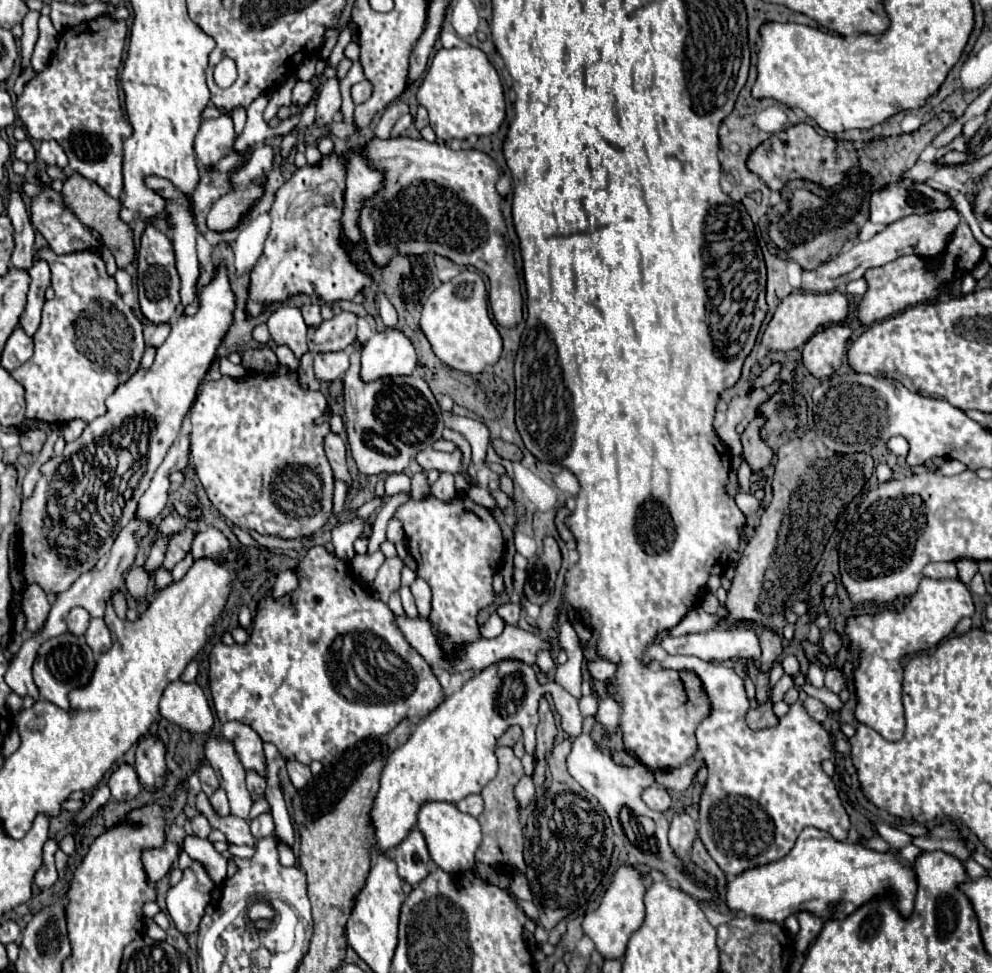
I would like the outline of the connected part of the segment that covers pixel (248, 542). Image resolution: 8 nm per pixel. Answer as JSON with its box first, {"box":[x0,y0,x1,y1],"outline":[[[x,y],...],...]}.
{"box":[230,524,266,549],"outline":[[[234,524],[230,525],[231,530],[236,535],[238,540],[246,547],[257,547],[259,549],[266,549],[265,547],[262,547],[259,545],[257,541],[255,541],[249,534],[249,532],[246,529],[237,527]]]}

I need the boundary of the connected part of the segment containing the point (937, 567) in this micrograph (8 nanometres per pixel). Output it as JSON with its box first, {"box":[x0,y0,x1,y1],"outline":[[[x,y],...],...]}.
{"box":[923,563,959,579],"outline":[[[929,563],[923,569],[923,575],[931,579],[959,579],[955,563]]]}

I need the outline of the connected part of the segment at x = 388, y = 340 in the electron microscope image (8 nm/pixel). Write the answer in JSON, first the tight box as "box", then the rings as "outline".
{"box":[361,329,417,383],"outline":[[[385,329],[373,335],[367,345],[361,349],[361,381],[373,383],[373,379],[389,377],[389,375],[411,375],[417,365],[417,355],[411,341],[399,329]]]}

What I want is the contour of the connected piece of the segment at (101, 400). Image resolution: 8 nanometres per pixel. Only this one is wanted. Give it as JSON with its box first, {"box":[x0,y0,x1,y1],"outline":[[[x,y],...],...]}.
{"box":[11,247,145,423],"outline":[[[45,247],[35,255],[51,267],[55,297],[43,305],[41,325],[33,335],[33,357],[15,369],[11,377],[25,389],[27,419],[47,423],[83,419],[89,423],[105,415],[105,399],[139,369],[145,353],[143,325],[117,295],[117,283],[107,275],[97,253],[55,255]]]}

